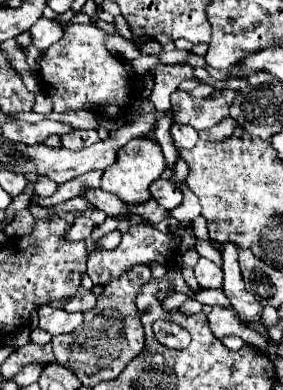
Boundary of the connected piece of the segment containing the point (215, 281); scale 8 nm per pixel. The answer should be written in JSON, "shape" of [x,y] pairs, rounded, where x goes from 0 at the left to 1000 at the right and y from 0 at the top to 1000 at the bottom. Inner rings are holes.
{"shape":[[[703,662],[703,672],[689,677],[689,708],[696,708],[696,723],[717,744],[724,738],[781,738],[781,723],[788,723],[781,687],[760,682],[731,662]]]}

